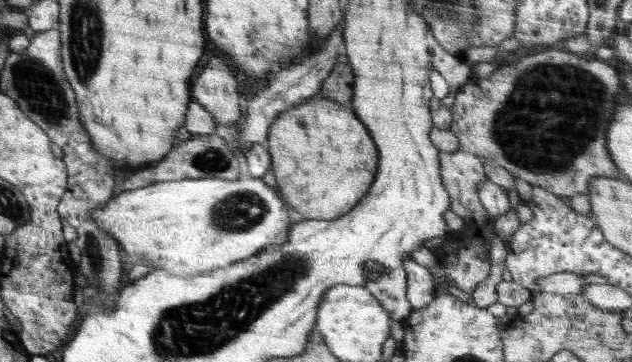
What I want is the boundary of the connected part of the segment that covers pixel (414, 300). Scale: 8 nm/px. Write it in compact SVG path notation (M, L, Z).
M410 257L403 261L403 268L407 273L406 299L412 310L423 309L431 301L434 301L439 294L434 279L428 269L421 267Z

